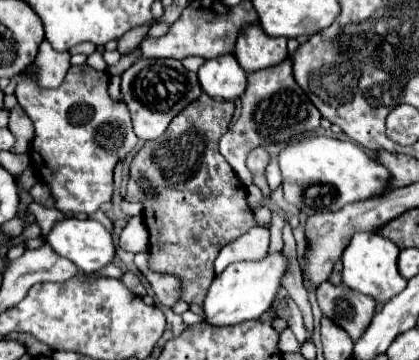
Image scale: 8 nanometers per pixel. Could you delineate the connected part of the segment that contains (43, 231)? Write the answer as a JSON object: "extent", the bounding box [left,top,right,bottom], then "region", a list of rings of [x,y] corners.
{"extent":[30,203,66,237],"region":[[[32,203],[30,213],[36,217],[36,223],[40,225],[40,237],[46,237],[56,221],[66,219],[58,209],[48,209],[48,207],[40,205],[40,203]]]}

